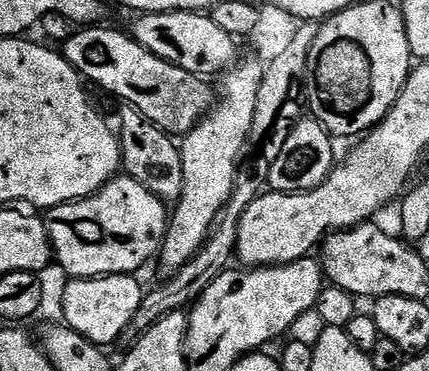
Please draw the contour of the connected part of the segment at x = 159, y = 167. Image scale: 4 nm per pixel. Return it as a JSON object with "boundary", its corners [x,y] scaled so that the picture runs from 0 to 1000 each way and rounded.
{"boundary":[[[291,283],[287,294],[280,340],[275,337],[287,466],[322,485],[331,507],[364,523],[385,550],[406,550],[424,528],[424,431],[417,391],[406,380],[403,364],[366,345],[347,318],[333,318],[310,286]]]}

